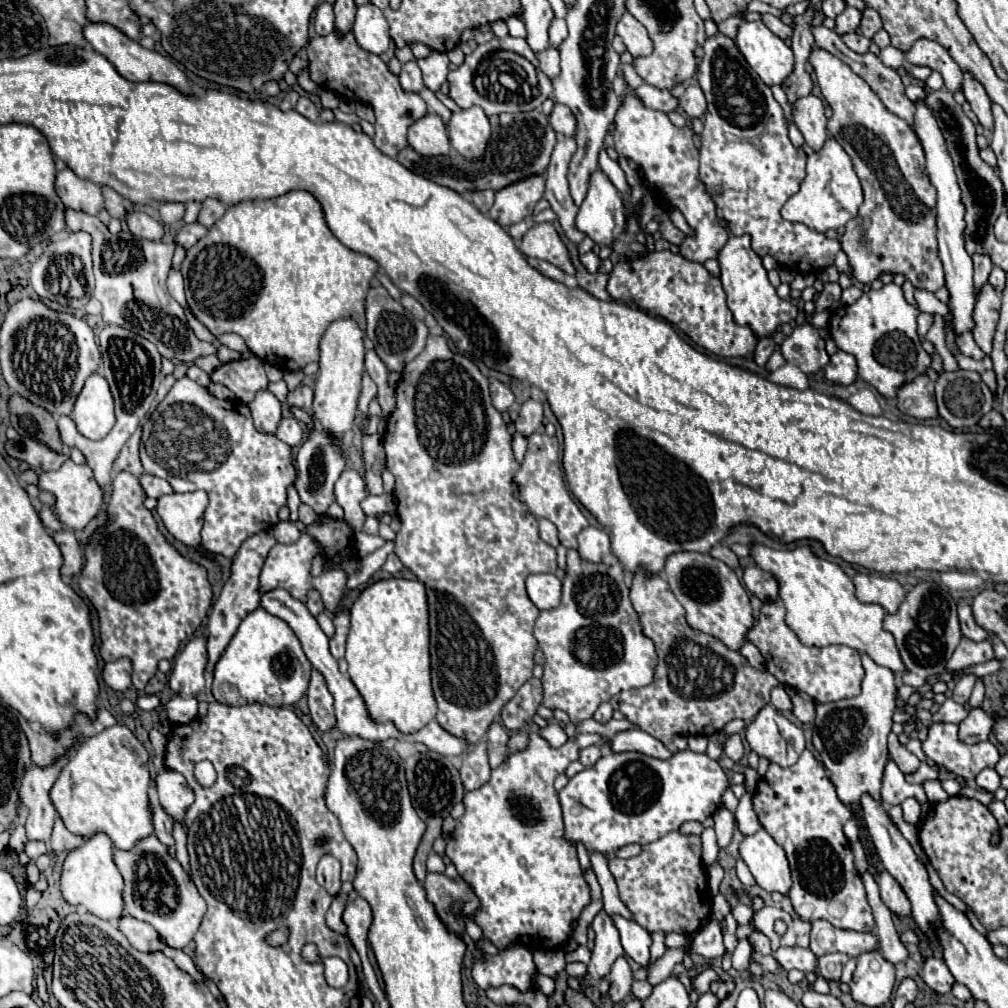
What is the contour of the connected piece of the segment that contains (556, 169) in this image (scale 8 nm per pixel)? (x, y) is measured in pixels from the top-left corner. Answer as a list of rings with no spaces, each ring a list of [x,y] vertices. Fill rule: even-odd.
[[[563,138],[555,144],[551,162],[545,170],[545,176],[547,176],[545,200],[551,204],[551,210],[557,214],[565,236],[571,242],[581,242],[585,238],[585,234],[575,228],[575,216],[577,216],[579,208],[571,200],[569,186],[567,186],[567,168],[569,168],[571,156],[575,154],[575,148],[577,148],[575,138]]]

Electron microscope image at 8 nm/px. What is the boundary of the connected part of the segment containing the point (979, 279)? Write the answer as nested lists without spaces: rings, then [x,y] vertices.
[[[975,254],[973,264],[975,264],[975,292],[979,292],[979,288],[987,282],[993,264],[991,264],[991,258],[983,254]]]

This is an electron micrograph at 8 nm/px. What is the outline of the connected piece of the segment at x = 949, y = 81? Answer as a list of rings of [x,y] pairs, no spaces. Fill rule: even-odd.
[[[919,38],[909,48],[907,60],[915,66],[929,66],[931,70],[941,72],[945,80],[945,88],[949,92],[955,92],[961,88],[961,68],[955,64],[955,60],[941,44],[935,44],[933,40],[927,40],[927,38]]]

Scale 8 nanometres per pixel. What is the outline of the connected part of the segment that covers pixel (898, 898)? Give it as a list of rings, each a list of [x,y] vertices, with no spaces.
[[[887,870],[879,874],[879,886],[881,886],[881,900],[893,914],[897,914],[899,918],[911,916],[911,904],[905,892],[901,890],[897,880]]]

